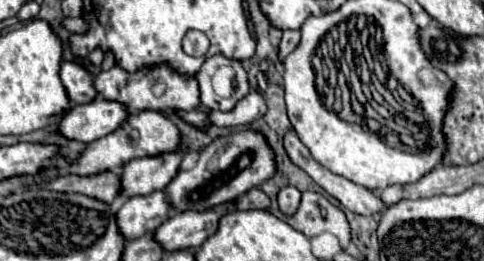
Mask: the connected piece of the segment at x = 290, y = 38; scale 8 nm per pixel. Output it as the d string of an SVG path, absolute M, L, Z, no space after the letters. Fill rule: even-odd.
M286 30L286 32L284 32L284 36L282 36L282 40L280 40L280 46L278 46L278 58L280 58L280 62L284 62L284 58L286 58L292 50L296 50L298 42L300 42L300 32L298 32L298 30Z

